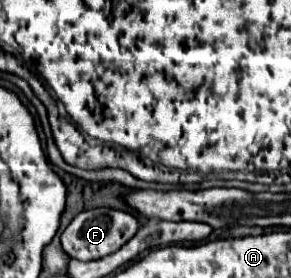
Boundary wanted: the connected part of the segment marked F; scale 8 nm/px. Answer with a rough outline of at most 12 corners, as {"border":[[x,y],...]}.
{"border":[[82,211],[60,235],[70,259],[118,251],[136,231],[126,211]]}

